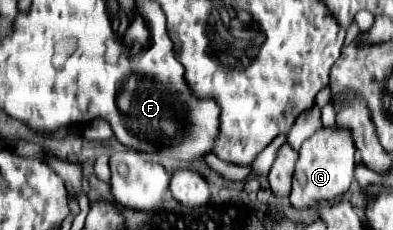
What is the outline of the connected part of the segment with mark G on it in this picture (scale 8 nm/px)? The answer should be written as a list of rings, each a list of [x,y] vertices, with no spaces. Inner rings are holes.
[[[321,128],[309,140],[303,142],[299,150],[297,168],[293,174],[293,190],[291,190],[291,206],[295,210],[315,208],[321,202],[333,202],[341,198],[349,184],[353,182],[355,170],[355,146],[351,140],[351,132],[345,128]]]

